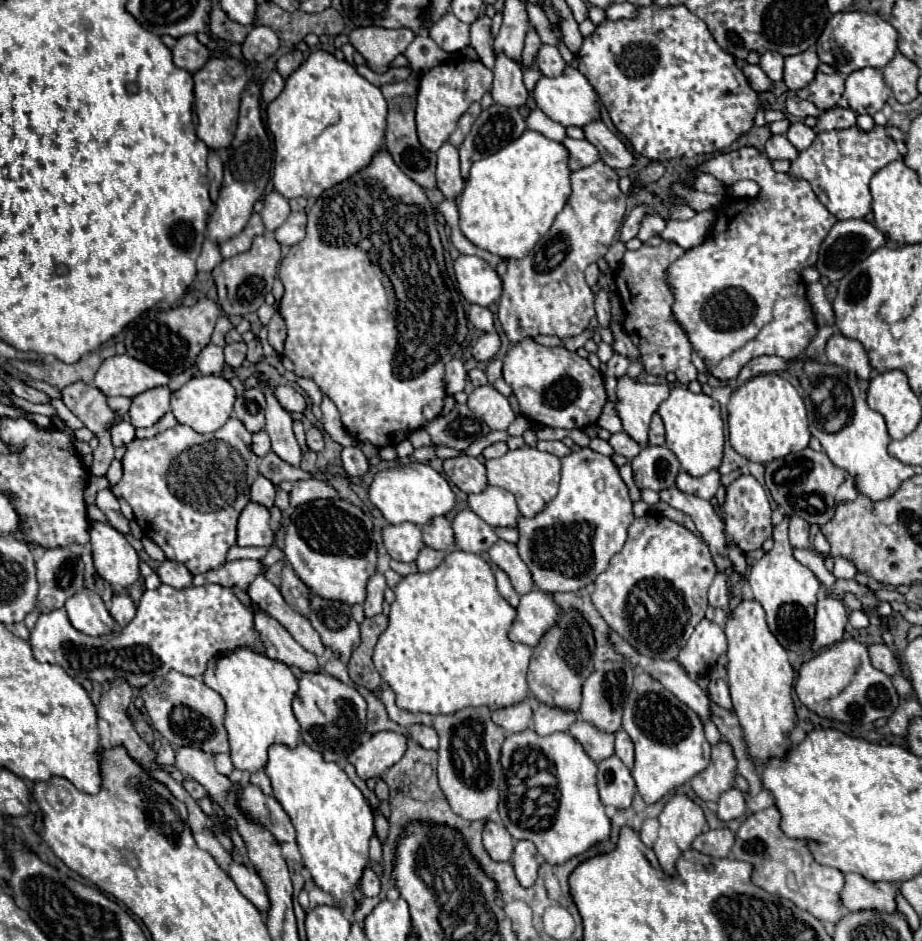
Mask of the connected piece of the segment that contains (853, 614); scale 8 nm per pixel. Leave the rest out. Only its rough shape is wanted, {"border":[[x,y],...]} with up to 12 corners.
{"border":[[852,610],[849,623],[855,629],[869,626],[869,618],[862,611]]}

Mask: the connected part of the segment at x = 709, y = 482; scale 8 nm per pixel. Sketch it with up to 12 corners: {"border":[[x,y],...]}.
{"border":[[680,471],[676,487],[708,501],[716,495],[720,473],[698,479]]}

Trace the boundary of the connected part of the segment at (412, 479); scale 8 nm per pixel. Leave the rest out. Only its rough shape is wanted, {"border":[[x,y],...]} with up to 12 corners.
{"border":[[428,463],[376,473],[370,501],[390,525],[430,525],[456,505]]}

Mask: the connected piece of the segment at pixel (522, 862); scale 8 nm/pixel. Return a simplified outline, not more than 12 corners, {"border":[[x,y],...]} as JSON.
{"border":[[518,841],[512,867],[522,887],[538,875],[538,851],[532,841]]}

